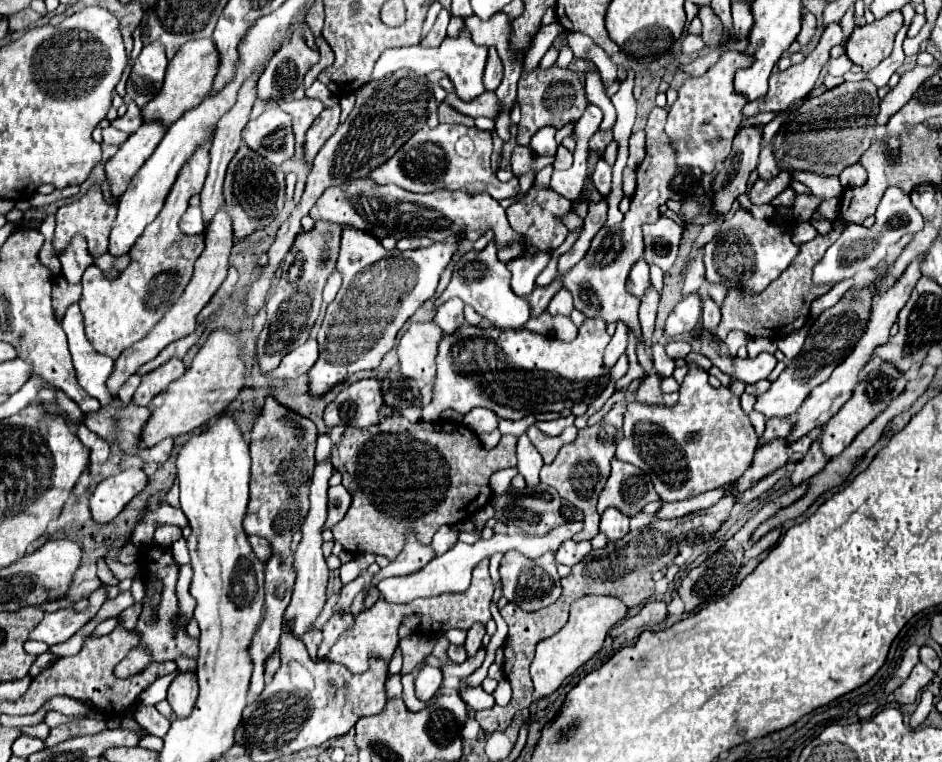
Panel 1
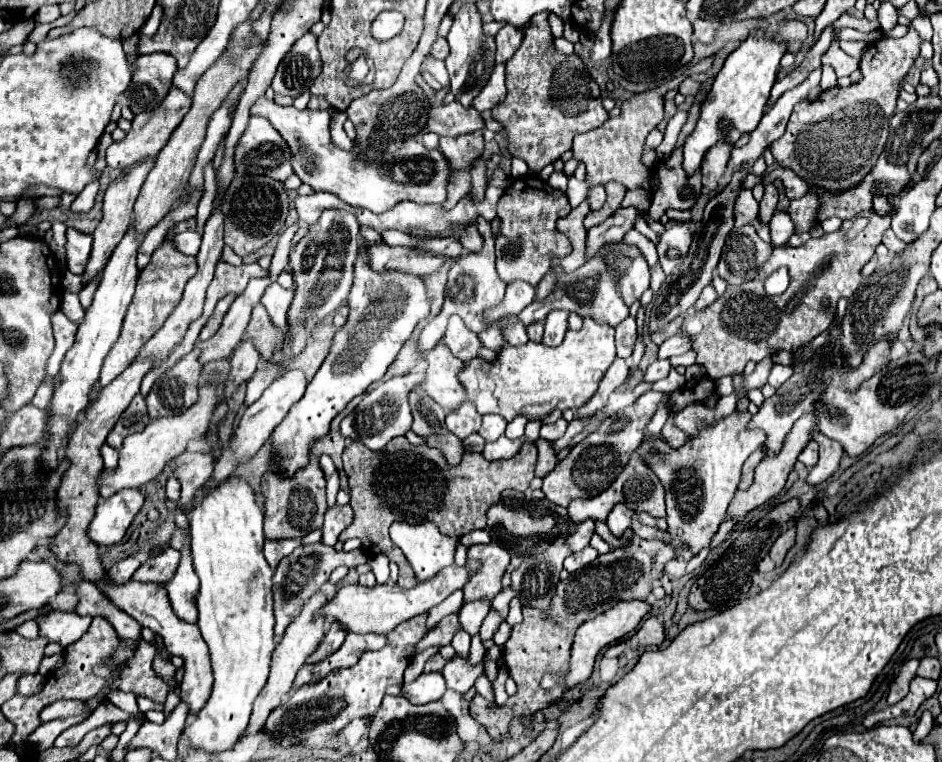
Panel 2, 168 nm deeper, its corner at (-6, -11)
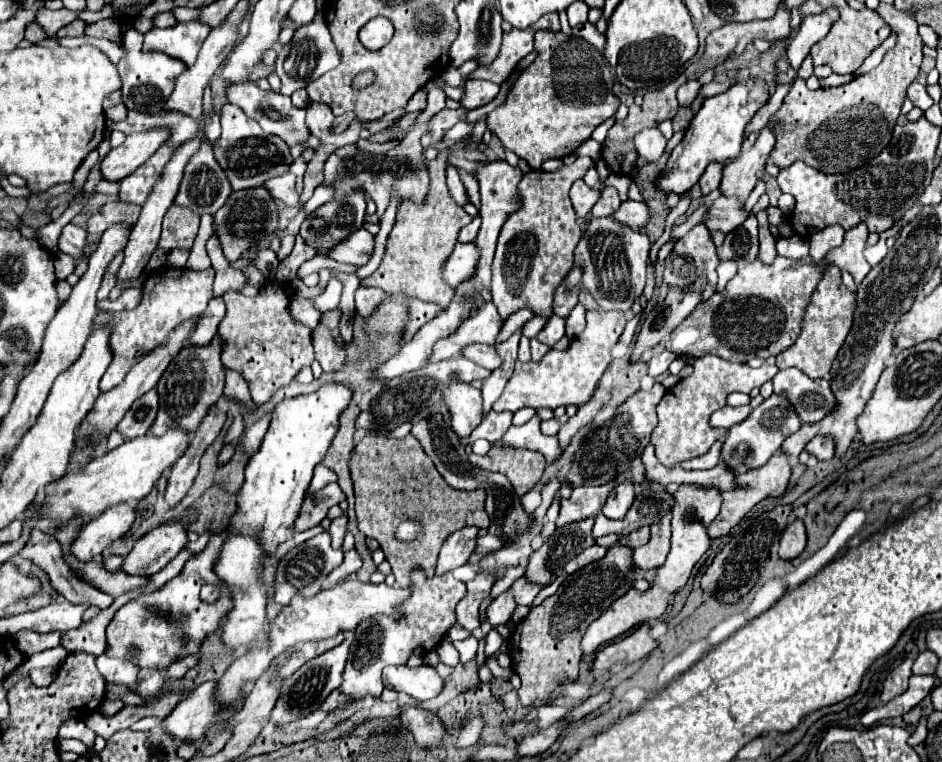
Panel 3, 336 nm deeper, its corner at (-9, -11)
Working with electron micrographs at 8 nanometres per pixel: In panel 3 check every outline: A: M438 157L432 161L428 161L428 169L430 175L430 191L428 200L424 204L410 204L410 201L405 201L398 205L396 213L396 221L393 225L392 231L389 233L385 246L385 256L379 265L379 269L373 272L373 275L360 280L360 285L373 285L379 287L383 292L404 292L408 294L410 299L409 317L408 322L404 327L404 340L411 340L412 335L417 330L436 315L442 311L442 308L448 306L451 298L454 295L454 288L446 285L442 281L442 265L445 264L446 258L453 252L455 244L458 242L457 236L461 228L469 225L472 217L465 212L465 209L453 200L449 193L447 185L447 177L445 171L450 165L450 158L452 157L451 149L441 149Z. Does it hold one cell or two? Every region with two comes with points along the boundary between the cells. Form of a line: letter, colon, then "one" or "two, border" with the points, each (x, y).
A: two, border (411, 298), (416, 297), (442, 307)

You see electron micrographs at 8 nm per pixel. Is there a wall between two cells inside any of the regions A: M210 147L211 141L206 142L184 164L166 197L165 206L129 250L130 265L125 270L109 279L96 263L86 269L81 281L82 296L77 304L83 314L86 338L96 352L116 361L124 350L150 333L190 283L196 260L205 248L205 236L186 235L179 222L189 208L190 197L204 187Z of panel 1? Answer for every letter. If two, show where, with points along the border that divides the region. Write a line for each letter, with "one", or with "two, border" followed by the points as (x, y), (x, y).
A: one

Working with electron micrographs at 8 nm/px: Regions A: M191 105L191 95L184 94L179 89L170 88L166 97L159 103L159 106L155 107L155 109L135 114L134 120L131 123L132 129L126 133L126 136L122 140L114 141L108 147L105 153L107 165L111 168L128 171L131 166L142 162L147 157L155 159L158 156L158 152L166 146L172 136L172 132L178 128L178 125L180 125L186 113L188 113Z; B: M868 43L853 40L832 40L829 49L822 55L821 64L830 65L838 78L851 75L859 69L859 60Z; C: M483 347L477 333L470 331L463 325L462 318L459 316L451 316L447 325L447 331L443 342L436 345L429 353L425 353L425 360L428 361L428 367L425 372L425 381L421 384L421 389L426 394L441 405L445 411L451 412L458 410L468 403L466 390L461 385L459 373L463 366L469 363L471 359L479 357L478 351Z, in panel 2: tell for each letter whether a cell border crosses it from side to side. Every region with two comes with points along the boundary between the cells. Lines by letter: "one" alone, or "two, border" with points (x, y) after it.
A: one
B: two, border (839, 40), (839, 46), (847, 54), (852, 55), (858, 60)
C: two, border (443, 342), (454, 354), (465, 364)

